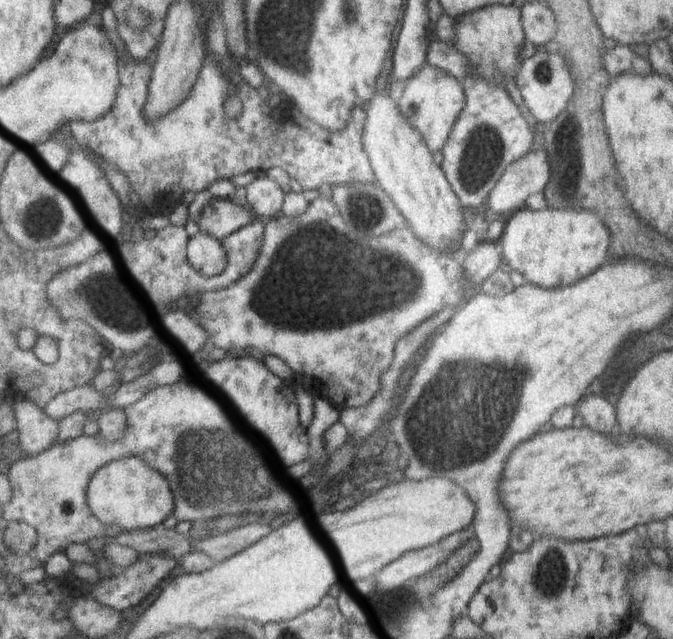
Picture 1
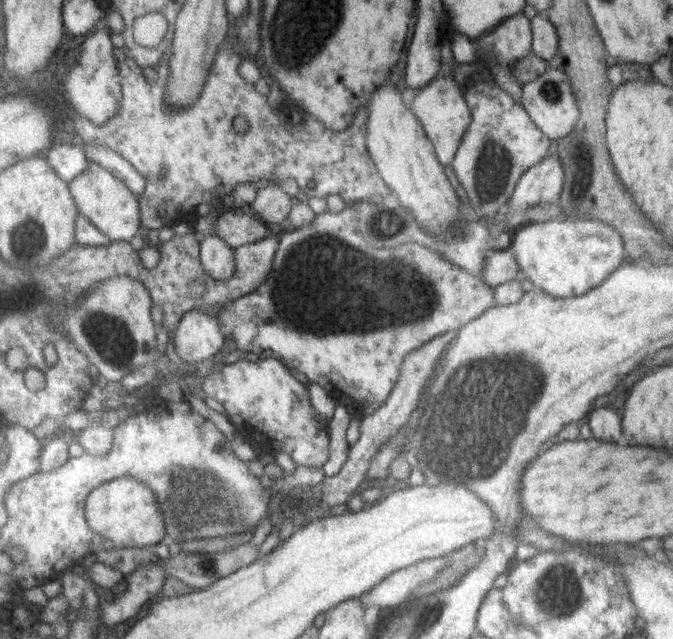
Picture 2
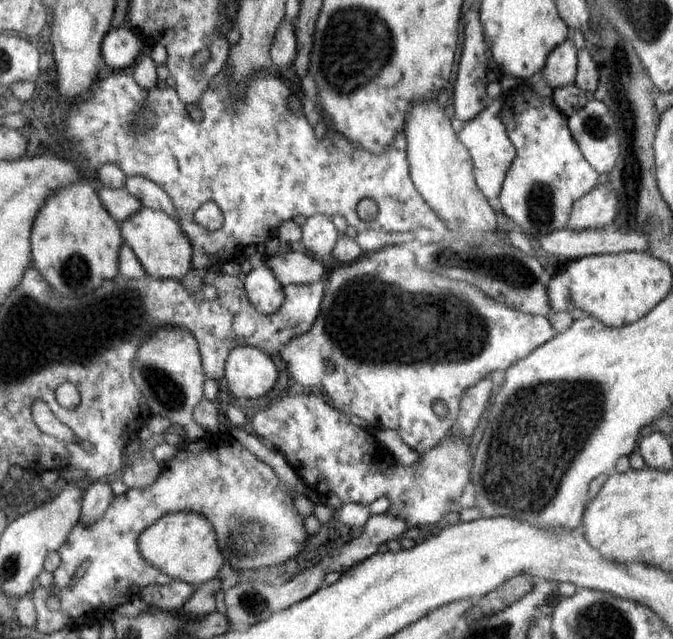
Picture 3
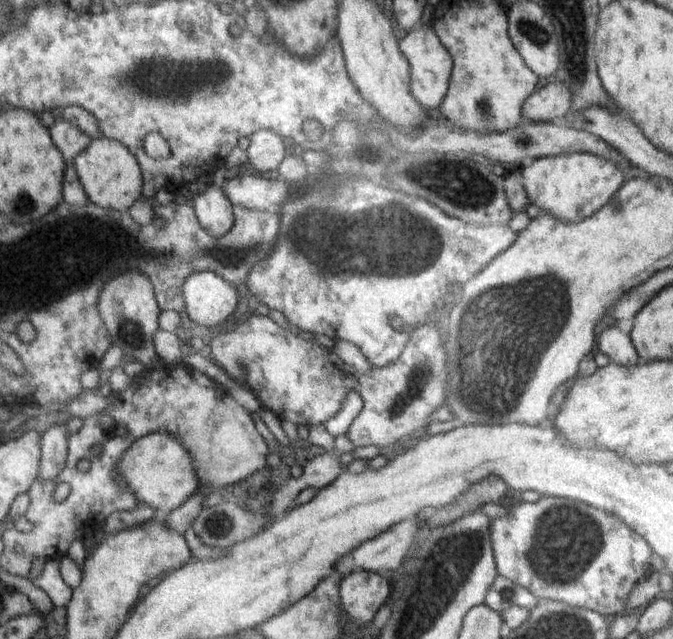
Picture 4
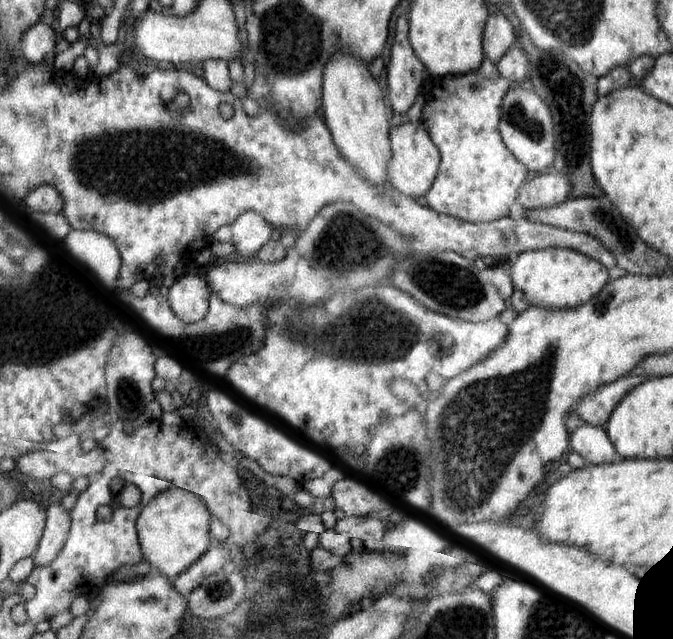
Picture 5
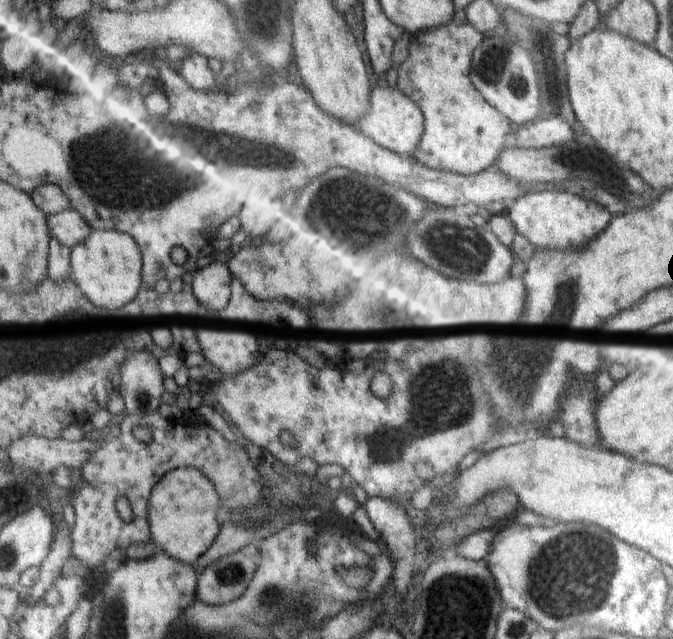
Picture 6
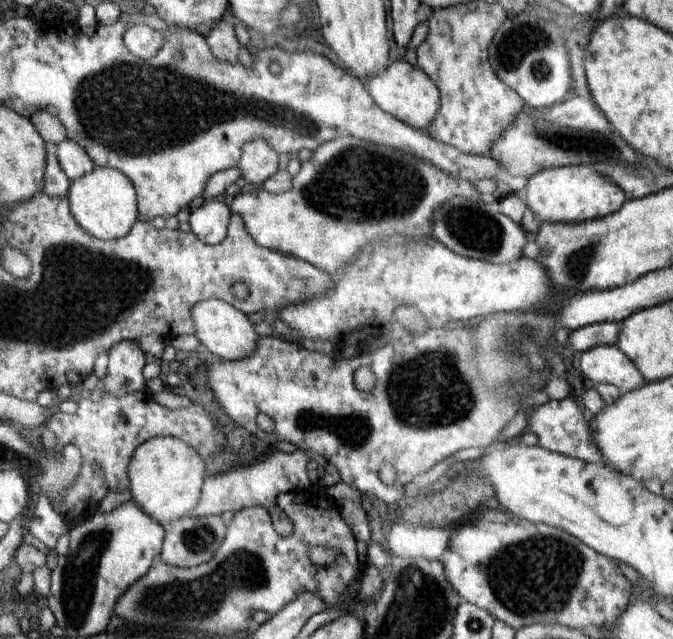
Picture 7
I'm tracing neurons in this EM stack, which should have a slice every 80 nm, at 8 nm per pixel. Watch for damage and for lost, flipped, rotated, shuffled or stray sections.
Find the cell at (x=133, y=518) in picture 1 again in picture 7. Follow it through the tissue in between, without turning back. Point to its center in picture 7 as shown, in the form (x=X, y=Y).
(x=167, y=477)

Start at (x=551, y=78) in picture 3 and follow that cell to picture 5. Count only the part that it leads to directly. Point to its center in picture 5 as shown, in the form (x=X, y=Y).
(x=499, y=39)

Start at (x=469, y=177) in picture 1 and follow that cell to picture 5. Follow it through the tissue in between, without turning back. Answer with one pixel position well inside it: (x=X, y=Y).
(x=477, y=181)

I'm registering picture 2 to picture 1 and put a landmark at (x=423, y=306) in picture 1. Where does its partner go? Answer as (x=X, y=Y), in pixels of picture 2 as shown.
(x=430, y=318)

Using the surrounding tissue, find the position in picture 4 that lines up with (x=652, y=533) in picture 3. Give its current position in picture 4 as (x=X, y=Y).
(x=615, y=434)

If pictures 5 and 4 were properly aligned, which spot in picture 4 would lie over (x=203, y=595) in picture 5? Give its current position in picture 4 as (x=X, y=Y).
(x=202, y=525)

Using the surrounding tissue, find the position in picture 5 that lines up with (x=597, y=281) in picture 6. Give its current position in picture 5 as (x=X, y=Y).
(x=593, y=332)

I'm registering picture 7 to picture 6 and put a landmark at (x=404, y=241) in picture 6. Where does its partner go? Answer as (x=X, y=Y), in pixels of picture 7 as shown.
(x=412, y=216)

